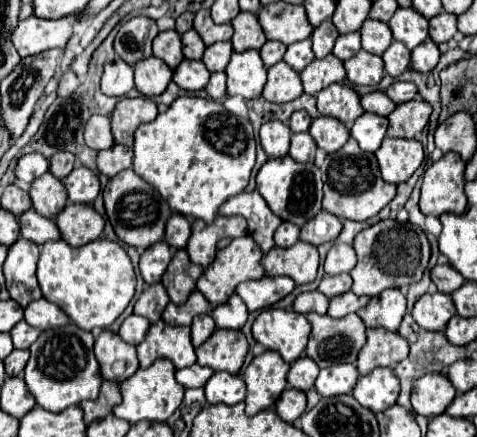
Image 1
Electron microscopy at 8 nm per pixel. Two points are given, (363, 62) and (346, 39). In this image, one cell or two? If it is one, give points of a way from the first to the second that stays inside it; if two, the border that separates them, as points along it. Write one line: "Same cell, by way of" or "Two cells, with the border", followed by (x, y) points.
Two cells, with the border (344, 63), (347, 60), (350, 60), (353, 56), (355, 56), (355, 54), (357, 54), (357, 52), (359, 52), (359, 50), (362, 49)

